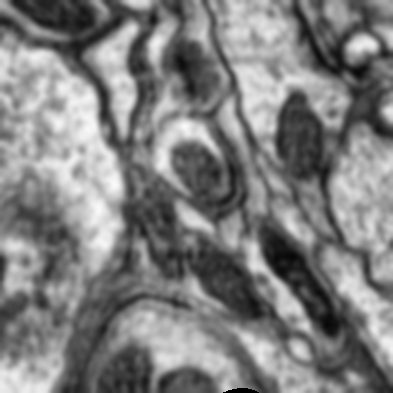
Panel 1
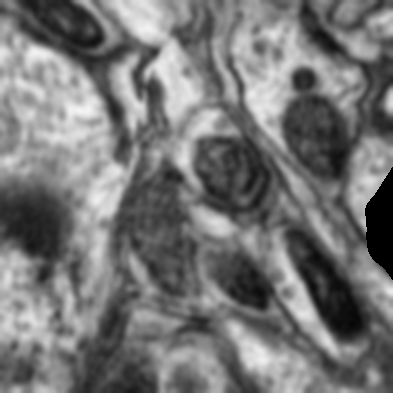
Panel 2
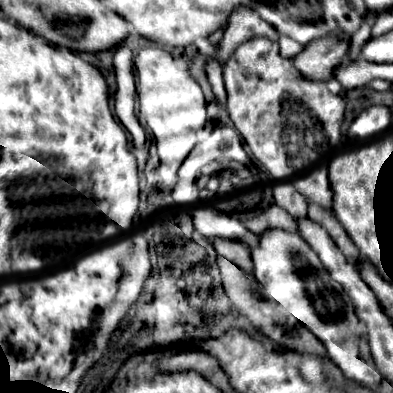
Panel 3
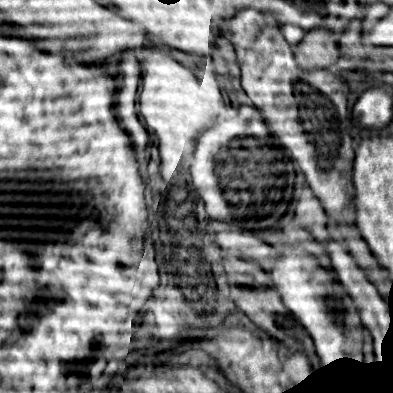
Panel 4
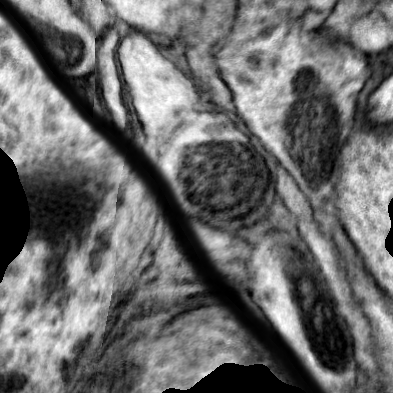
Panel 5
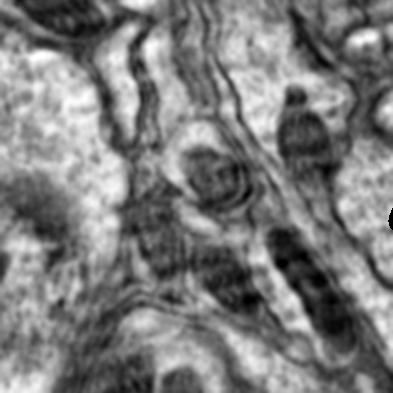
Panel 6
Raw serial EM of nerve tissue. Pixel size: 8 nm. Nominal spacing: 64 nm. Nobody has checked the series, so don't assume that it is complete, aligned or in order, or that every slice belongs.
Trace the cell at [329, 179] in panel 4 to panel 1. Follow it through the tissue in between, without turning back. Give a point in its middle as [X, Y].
[297, 105]

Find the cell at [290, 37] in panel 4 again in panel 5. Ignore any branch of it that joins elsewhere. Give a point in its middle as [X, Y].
[314, 21]

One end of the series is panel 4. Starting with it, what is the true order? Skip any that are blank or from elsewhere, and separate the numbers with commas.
4, 3, 5, 2, 6, 1

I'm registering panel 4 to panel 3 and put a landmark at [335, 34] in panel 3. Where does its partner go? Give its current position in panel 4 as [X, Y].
[334, 18]

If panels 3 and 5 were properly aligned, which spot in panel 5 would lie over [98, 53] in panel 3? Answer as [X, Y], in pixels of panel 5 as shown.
[88, 75]

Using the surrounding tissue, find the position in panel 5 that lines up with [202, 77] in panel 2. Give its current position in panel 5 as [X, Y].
[180, 82]

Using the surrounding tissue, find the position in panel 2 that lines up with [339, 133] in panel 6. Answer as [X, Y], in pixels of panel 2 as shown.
[348, 118]

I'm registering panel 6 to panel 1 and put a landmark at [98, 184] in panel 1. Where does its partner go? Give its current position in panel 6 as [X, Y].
[95, 186]

